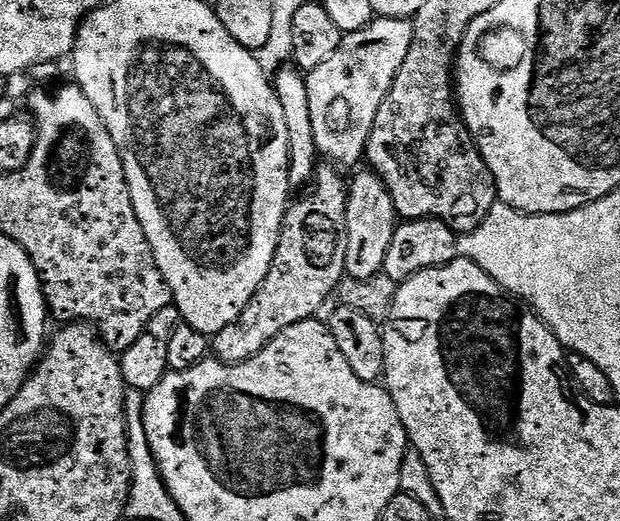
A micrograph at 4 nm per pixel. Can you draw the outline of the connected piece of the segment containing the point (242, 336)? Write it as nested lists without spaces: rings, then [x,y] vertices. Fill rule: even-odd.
[[[332,166],[317,167],[314,183],[307,193],[309,196],[297,204],[295,201],[289,207],[266,282],[258,286],[258,294],[250,298],[250,306],[246,306],[246,310],[242,310],[242,314],[238,314],[238,318],[226,326],[226,330],[211,337],[210,352],[215,359],[224,364],[241,364],[254,358],[254,354],[278,338],[286,326],[313,319],[318,306],[326,298],[334,296],[346,276],[344,267],[348,241],[348,184],[339,174]]]

